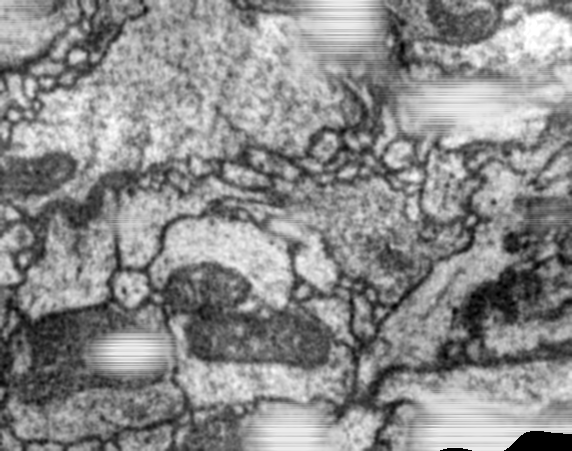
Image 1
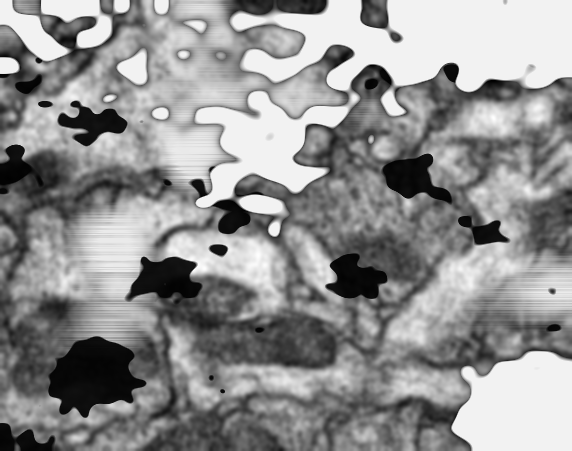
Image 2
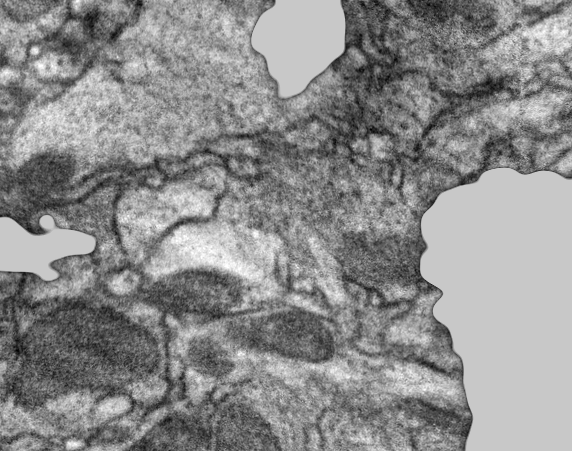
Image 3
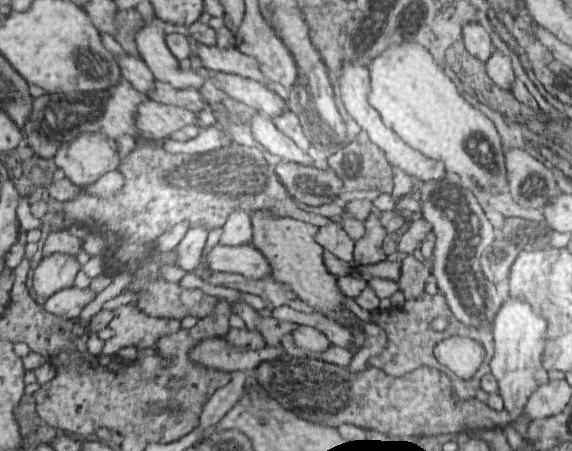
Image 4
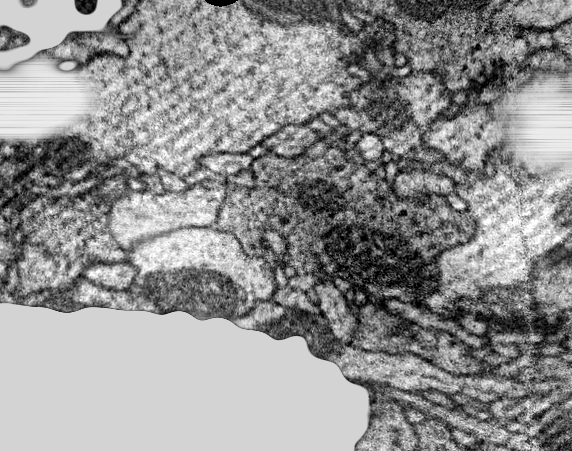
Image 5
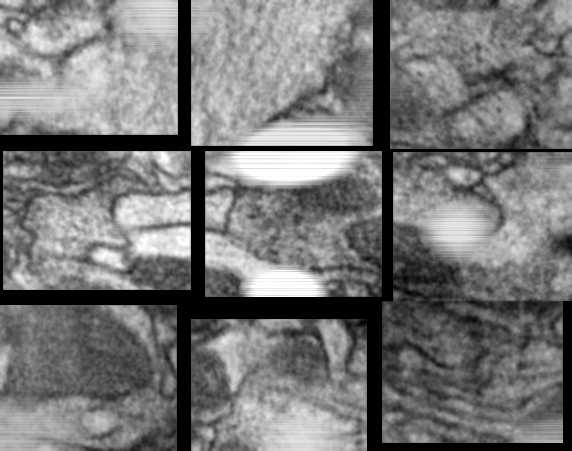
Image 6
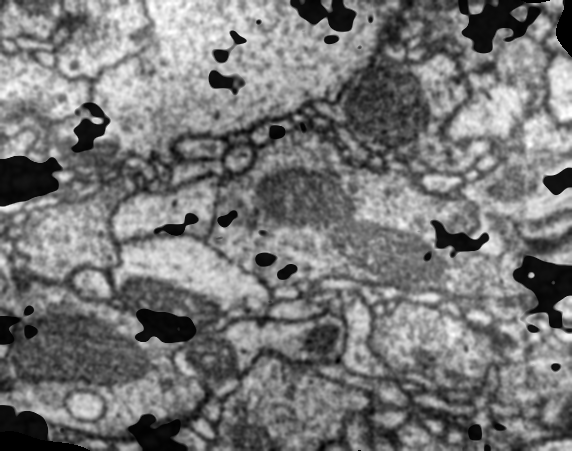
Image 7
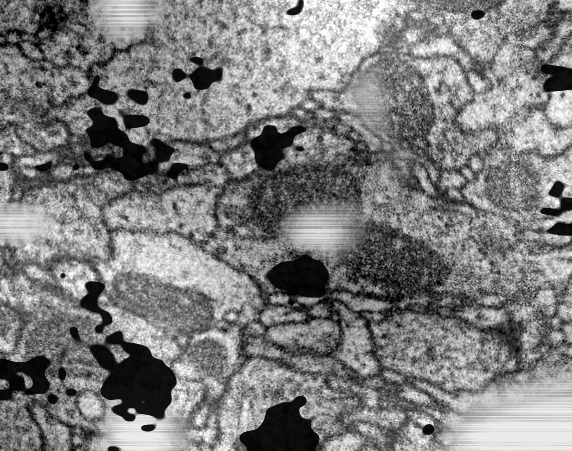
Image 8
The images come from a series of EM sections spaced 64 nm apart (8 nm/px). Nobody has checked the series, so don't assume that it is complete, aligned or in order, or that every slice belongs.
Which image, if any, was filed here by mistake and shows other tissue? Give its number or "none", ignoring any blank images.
4

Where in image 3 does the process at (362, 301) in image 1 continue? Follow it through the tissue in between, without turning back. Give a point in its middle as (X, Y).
(373, 322)

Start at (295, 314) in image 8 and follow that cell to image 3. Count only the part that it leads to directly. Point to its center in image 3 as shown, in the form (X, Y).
(305, 301)

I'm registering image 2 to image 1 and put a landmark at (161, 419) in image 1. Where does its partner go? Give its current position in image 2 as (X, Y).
(147, 412)

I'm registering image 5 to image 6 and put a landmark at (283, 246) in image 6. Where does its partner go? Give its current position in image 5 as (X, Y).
(269, 249)

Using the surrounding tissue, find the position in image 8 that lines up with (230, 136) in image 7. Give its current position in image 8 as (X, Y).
(225, 143)

